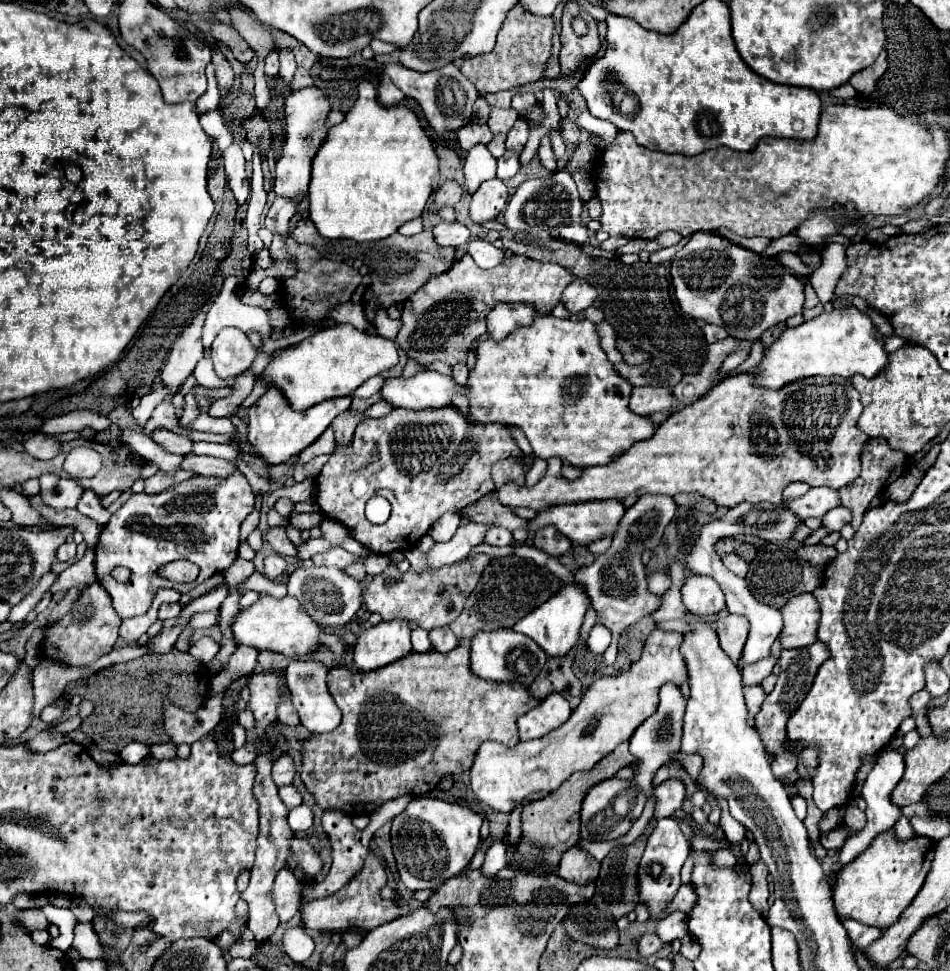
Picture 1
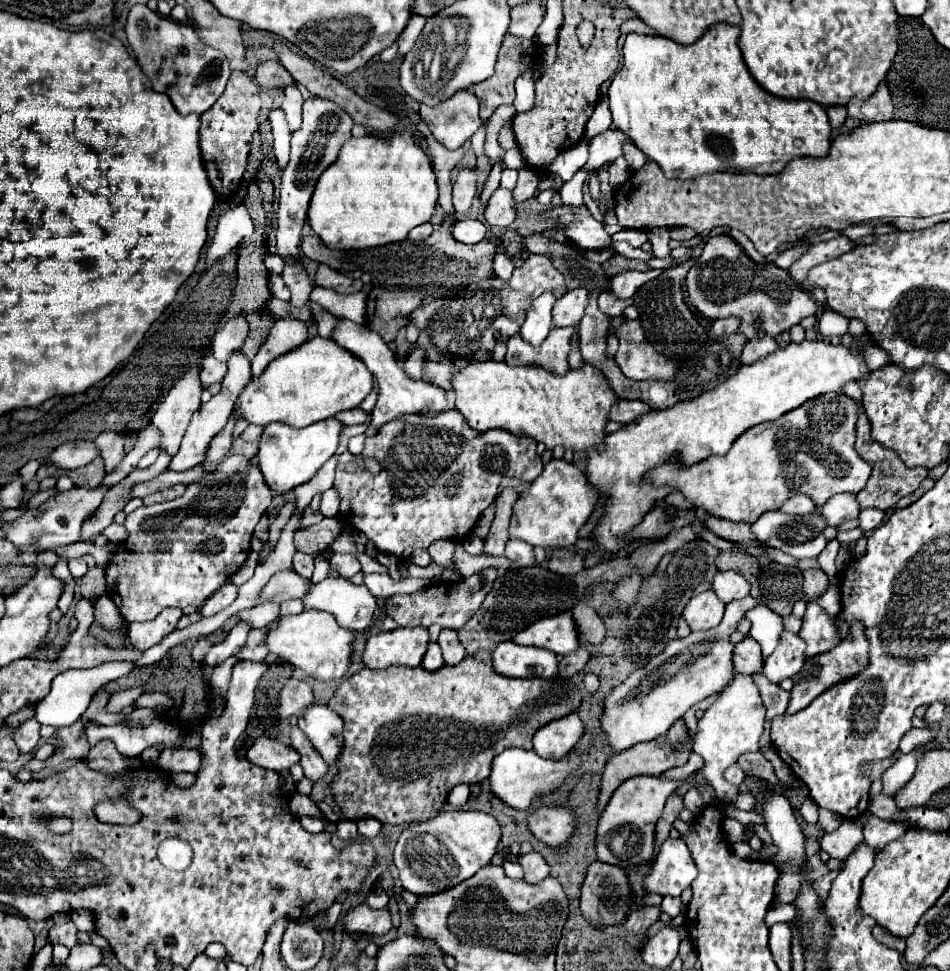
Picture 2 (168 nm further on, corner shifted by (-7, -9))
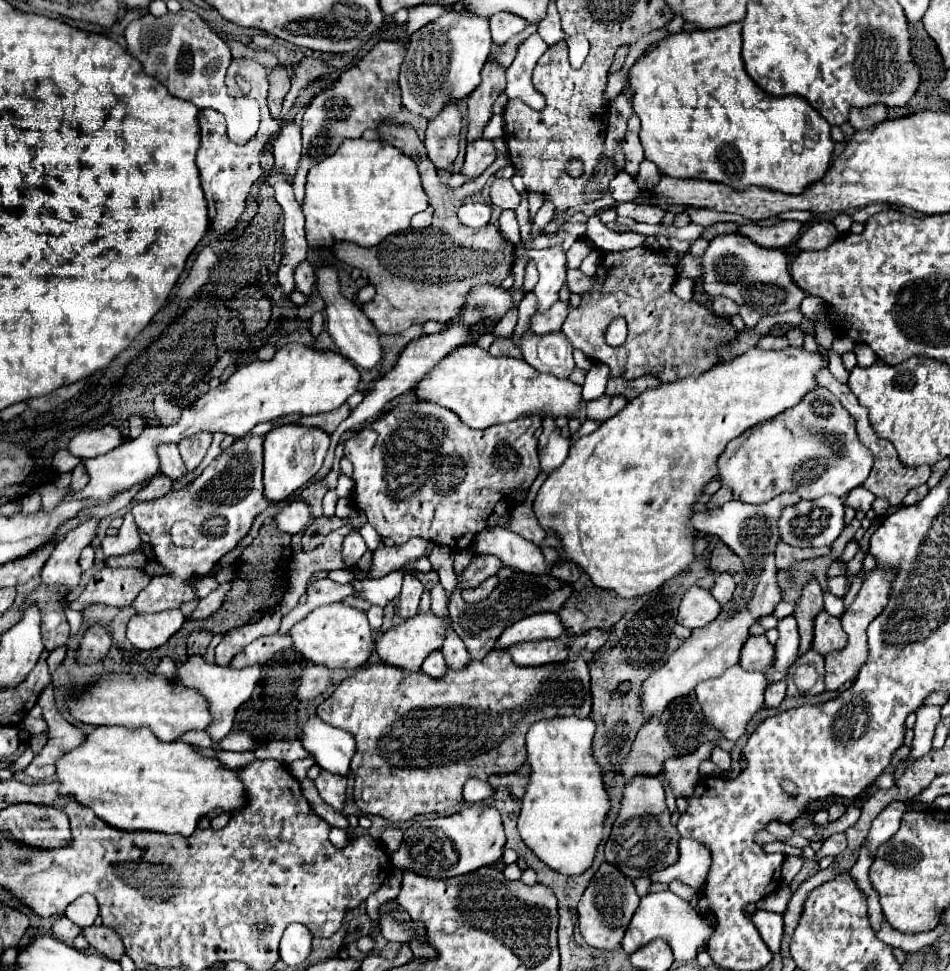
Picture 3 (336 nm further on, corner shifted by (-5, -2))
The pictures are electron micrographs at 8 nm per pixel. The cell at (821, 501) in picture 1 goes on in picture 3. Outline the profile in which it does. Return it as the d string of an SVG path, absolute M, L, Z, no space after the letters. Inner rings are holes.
M855 487L847 497L845 497L845 505L853 507L855 511L869 511L871 505L875 501L875 495L871 491L867 491L865 487Z

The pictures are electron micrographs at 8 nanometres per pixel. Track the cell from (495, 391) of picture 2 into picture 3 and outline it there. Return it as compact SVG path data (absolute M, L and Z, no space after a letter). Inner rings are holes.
M463 345L461 349L455 349L453 353L449 353L449 357L441 359L415 385L415 395L421 401L437 403L437 405L457 413L459 419L465 425L469 425L471 429L487 429L497 423L509 423L525 413L539 413L539 415L551 413L553 417L559 417L559 415L571 417L581 409L581 387L575 385L573 381L537 373L531 365L525 365L525 361L519 361L513 357L493 357L487 351L483 351L479 345Z

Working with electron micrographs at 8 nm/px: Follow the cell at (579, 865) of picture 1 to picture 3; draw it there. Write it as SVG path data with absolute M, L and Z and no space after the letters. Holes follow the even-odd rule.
M603 863L593 875L587 891L583 893L577 913L579 913L579 931L587 945L601 951L615 951L621 947L621 939L627 931L627 925L639 905L639 895L635 893L633 883L611 863Z

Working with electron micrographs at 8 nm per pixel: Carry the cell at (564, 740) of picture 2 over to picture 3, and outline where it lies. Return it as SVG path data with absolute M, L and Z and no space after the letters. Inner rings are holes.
M559 717L559 719L543 719L533 723L527 733L527 763L531 767L527 791L521 801L521 815L517 821L517 829L525 845L553 871L561 875L581 875L585 873L595 859L597 847L603 839L605 817L611 809L609 793L603 783L603 769L593 757L593 733L595 725L587 719L577 717Z

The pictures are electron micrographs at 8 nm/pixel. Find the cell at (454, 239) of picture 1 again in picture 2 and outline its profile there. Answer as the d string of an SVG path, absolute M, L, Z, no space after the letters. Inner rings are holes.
M463 218L453 226L453 238L463 244L477 244L487 238L487 226L479 220Z

